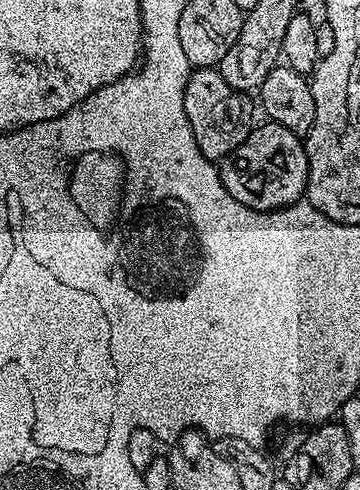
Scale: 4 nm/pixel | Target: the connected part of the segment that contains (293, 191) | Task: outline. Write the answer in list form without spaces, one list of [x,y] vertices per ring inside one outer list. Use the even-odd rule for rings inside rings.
[[[271,121],[264,122],[263,127],[255,126],[240,146],[221,160],[222,184],[236,201],[248,205],[257,211],[278,211],[282,207],[291,207],[299,202],[306,194],[308,181],[308,157],[305,142],[299,136]]]

